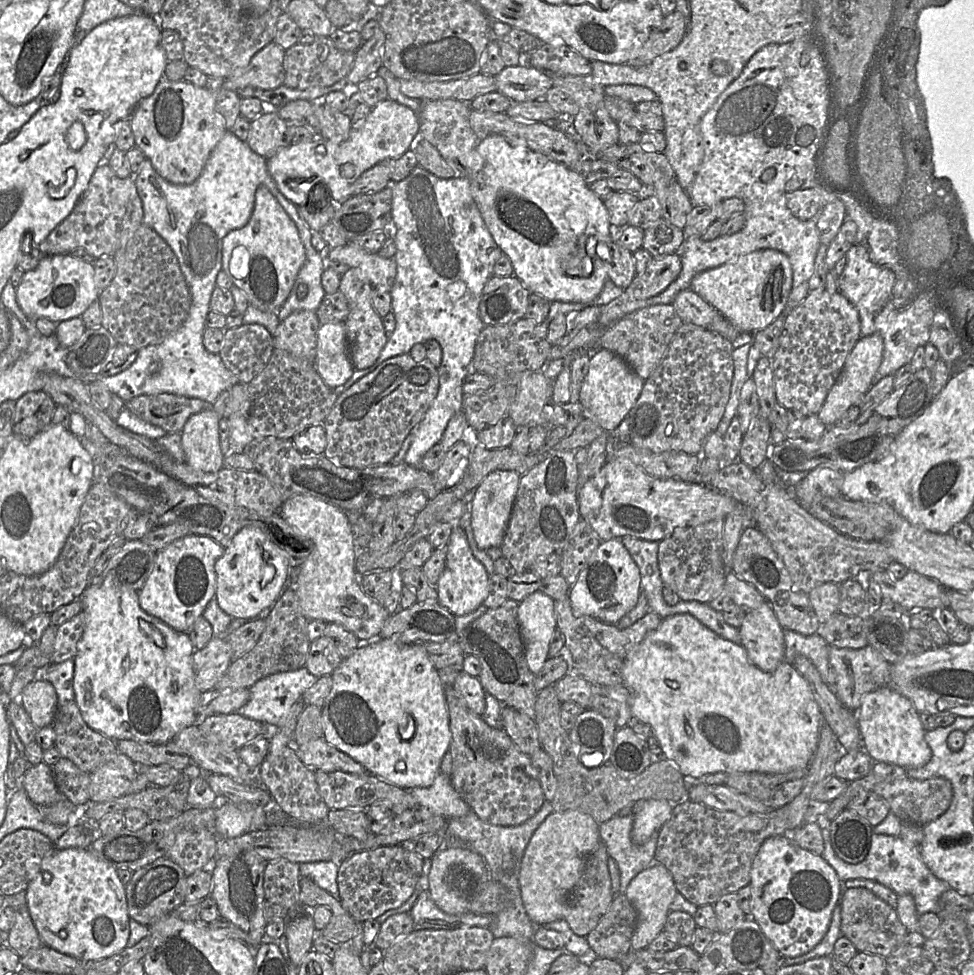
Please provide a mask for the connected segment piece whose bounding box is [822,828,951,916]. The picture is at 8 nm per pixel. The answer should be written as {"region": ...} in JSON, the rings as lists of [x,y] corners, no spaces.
{"region":[[[830,828],[827,836],[827,847],[824,847],[822,856],[834,868],[841,881],[851,880],[850,877],[876,881],[890,888],[897,895],[912,895],[919,916],[927,912],[938,914],[938,900],[946,890],[951,888],[929,870],[921,857],[919,847],[908,845],[899,836],[873,833],[865,859],[860,863],[851,864],[836,855],[831,844]]]}

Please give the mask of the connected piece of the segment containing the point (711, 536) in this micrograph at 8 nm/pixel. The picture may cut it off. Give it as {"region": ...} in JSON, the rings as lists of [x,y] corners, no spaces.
{"region":[[[724,519],[677,528],[659,541],[658,565],[664,585],[670,586],[683,601],[708,603],[717,596],[725,584]]]}

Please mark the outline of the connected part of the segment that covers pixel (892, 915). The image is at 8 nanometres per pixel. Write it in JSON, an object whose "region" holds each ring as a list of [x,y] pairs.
{"region":[[[862,887],[846,889],[841,901],[842,936],[848,938],[858,952],[877,954],[887,958],[897,949],[907,945],[907,929],[901,923],[897,911],[870,890]]]}

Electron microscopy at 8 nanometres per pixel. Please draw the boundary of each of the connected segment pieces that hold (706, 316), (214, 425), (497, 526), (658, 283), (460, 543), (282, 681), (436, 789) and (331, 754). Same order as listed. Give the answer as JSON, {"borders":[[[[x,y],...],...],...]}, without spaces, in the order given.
{"borders":[[[[689,289],[681,290],[671,303],[683,323],[709,328],[718,312],[702,297]]],[[[210,407],[188,418],[180,432],[184,462],[213,473],[223,467],[219,438],[220,416]]],[[[495,470],[489,473],[475,489],[471,501],[471,527],[477,546],[486,551],[503,543],[516,498],[520,474],[514,470]]],[[[678,253],[653,257],[643,273],[636,274],[632,283],[620,295],[621,299],[644,300],[663,292],[680,274]]],[[[454,525],[447,542],[447,555],[444,570],[435,586],[438,604],[454,616],[462,616],[475,611],[488,596],[489,575],[484,565],[474,556],[467,537],[459,525]]],[[[305,667],[262,678],[249,689],[250,697],[248,702],[237,713],[265,725],[280,727],[286,722],[291,708],[299,700],[302,700],[304,692],[312,687],[317,680],[318,678],[312,675]]],[[[440,772],[434,782],[423,788],[409,791],[417,801],[418,807],[425,808],[447,820],[466,815],[470,807],[454,789],[451,779]]],[[[323,736],[298,747],[296,752],[302,763],[313,770],[356,775],[368,773],[361,764],[327,743]]]]}

